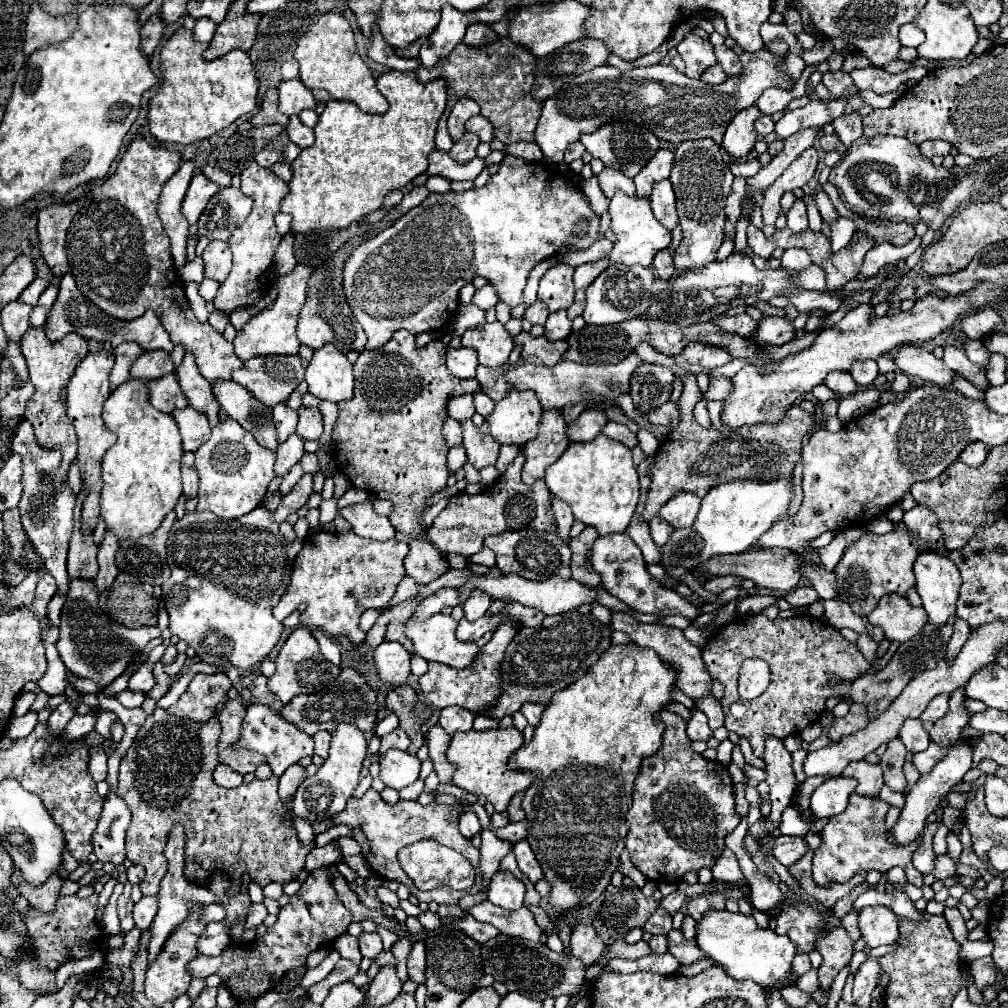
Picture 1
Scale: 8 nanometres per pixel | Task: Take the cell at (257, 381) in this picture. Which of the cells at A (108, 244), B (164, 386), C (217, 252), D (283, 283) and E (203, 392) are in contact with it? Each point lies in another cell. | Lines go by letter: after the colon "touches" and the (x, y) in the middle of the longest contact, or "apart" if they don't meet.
A: touches (235, 369)
B: apart
C: apart
D: touches (269, 354)
E: apart

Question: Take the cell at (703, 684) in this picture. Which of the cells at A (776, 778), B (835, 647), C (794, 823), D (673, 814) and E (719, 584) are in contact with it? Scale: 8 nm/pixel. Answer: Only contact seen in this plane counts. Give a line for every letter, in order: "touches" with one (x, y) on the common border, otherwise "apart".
A: apart
B: touches (705, 665)
C: apart
D: apart
E: apart

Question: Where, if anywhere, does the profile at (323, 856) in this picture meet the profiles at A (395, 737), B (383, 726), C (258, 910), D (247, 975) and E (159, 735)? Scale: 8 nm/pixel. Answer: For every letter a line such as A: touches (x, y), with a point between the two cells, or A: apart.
A: apart
B: apart
C: apart
D: touches (318, 868)
E: touches (306, 856)

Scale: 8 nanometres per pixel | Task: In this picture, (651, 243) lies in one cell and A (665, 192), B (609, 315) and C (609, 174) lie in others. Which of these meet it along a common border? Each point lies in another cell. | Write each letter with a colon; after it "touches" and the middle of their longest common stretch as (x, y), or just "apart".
A: touches (656, 218)
B: touches (632, 264)
C: touches (623, 192)

